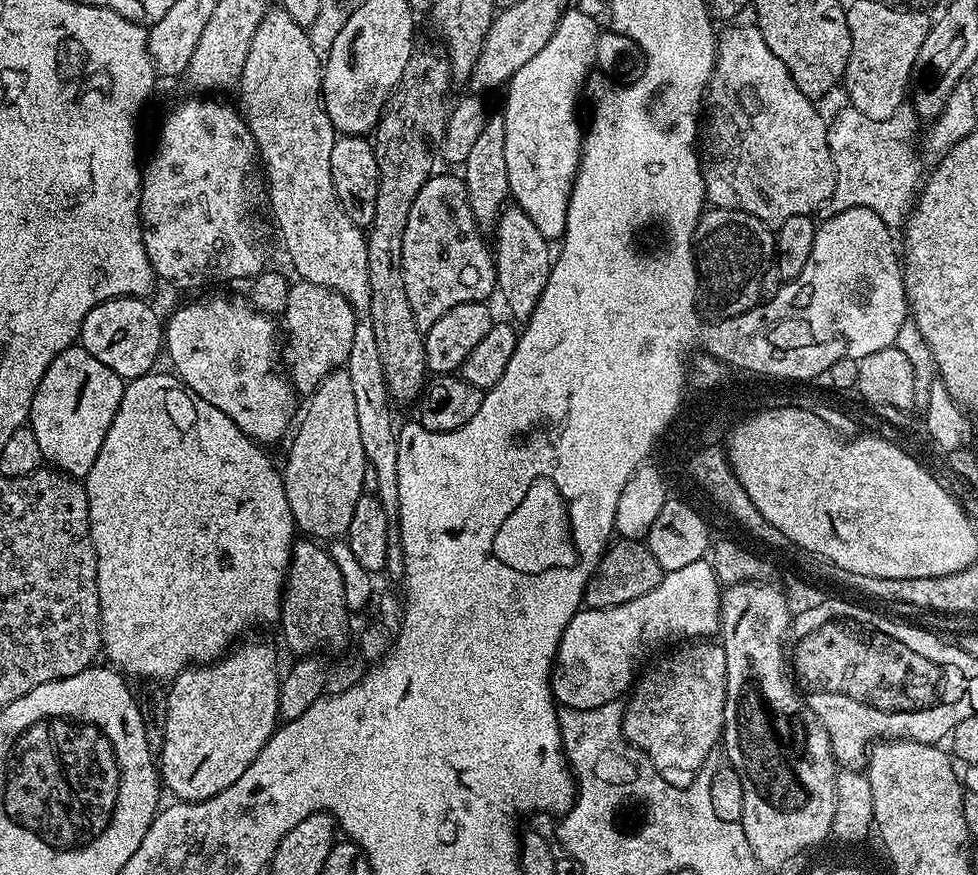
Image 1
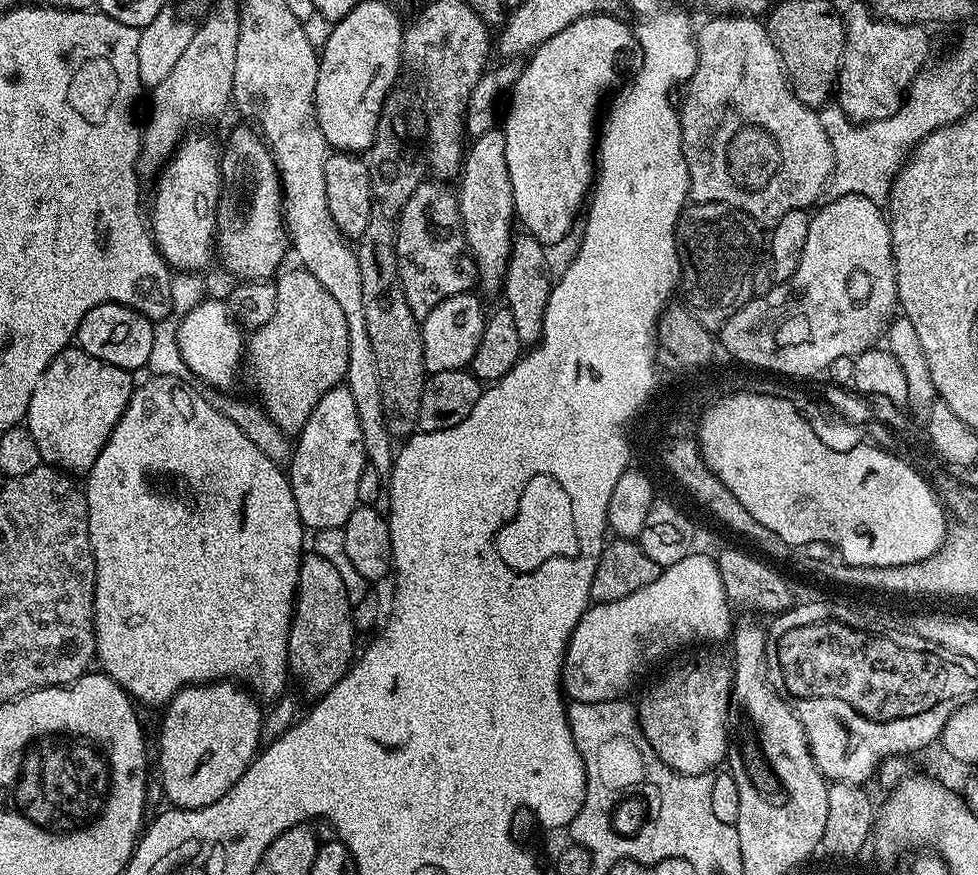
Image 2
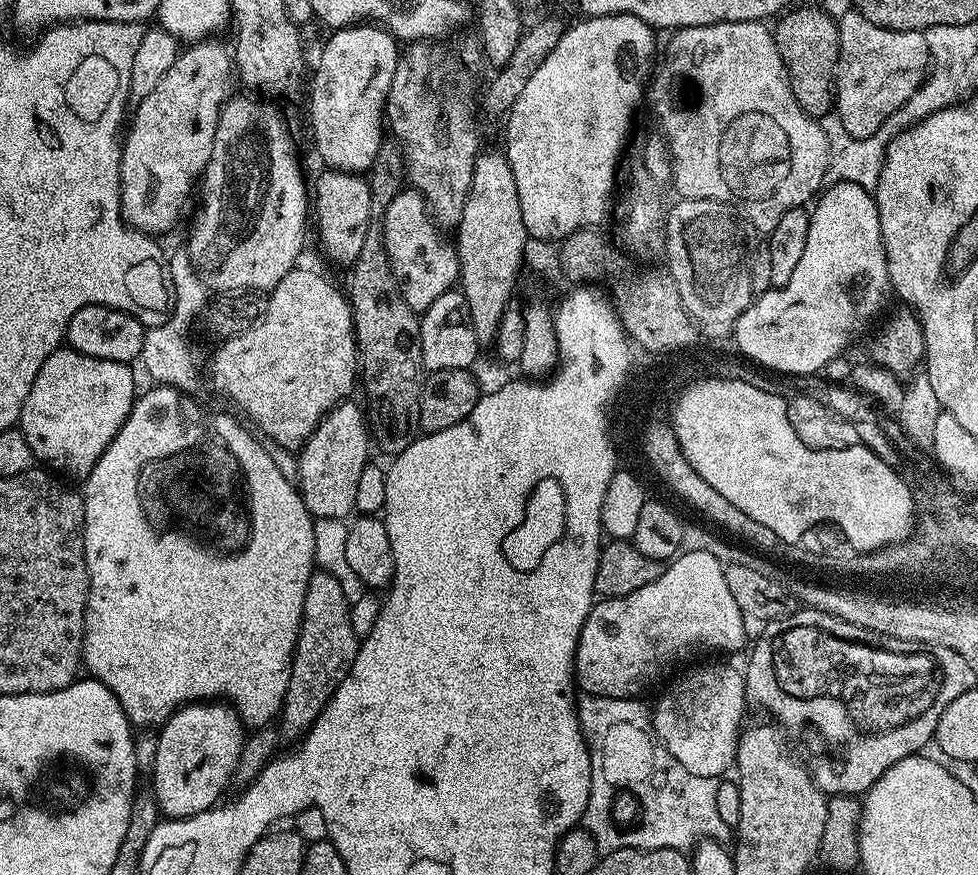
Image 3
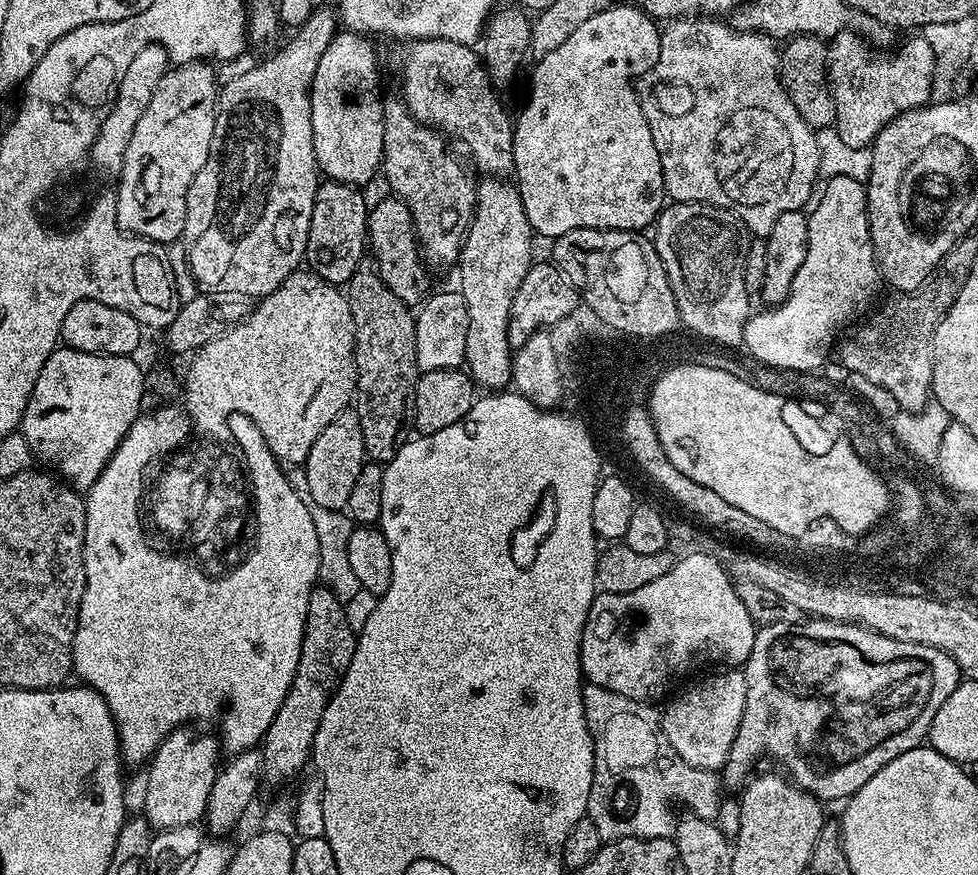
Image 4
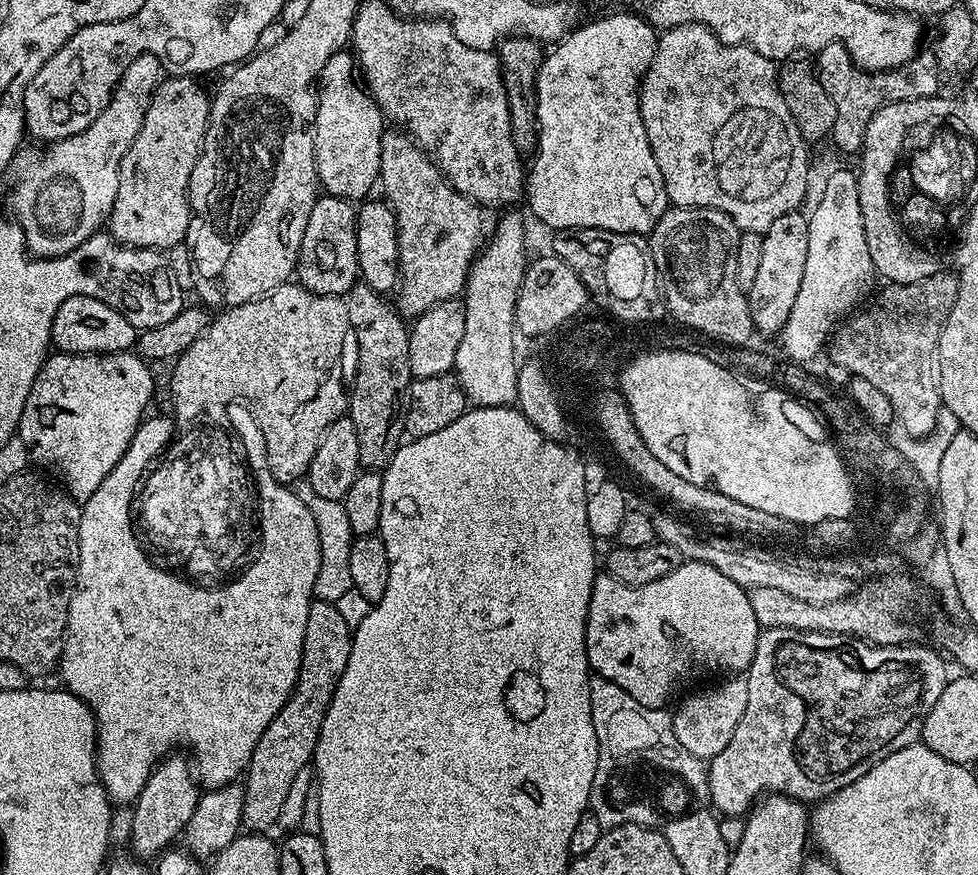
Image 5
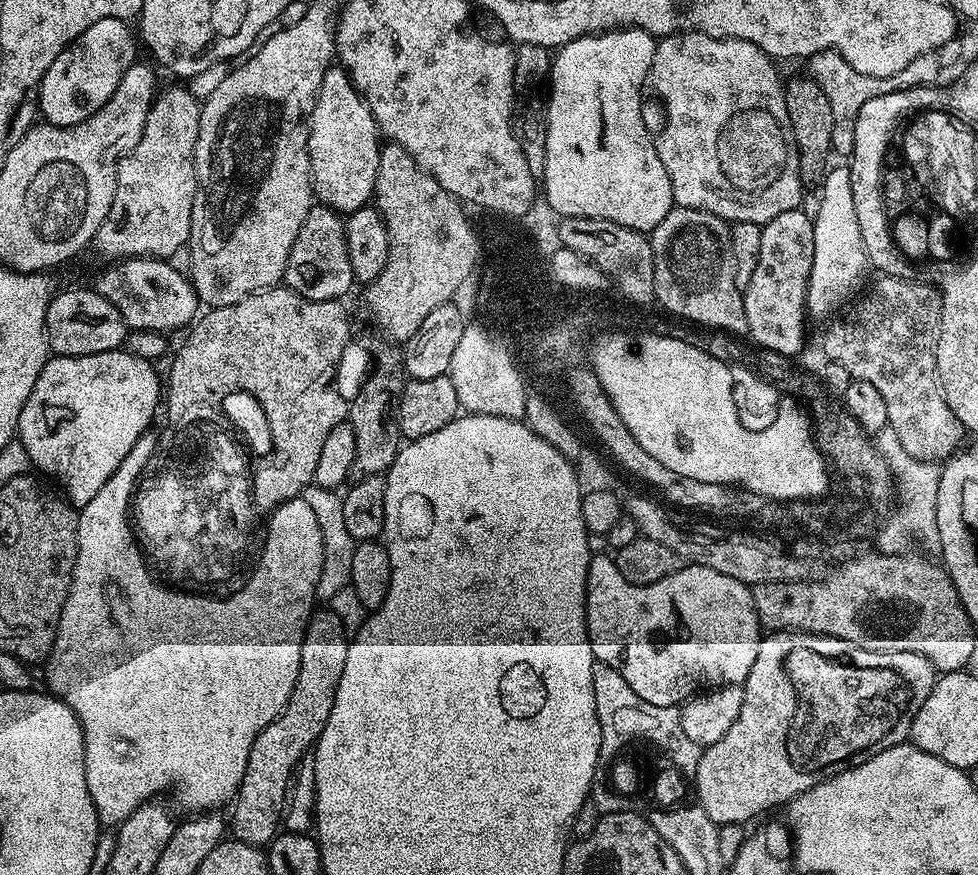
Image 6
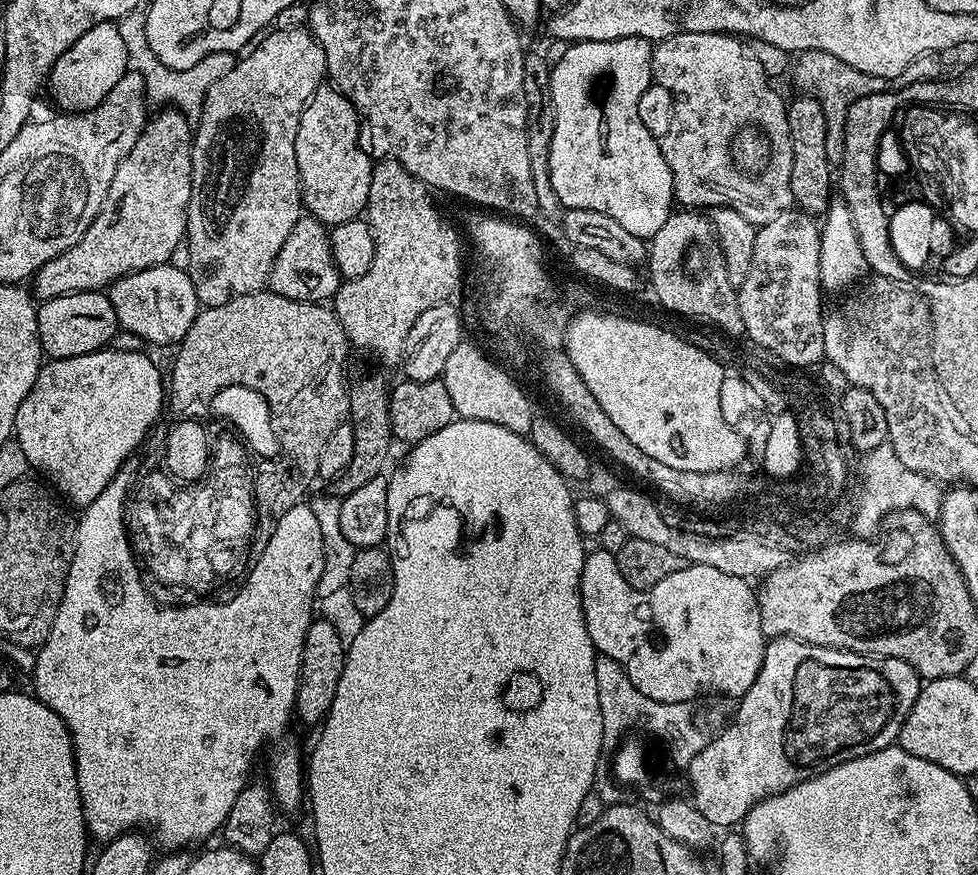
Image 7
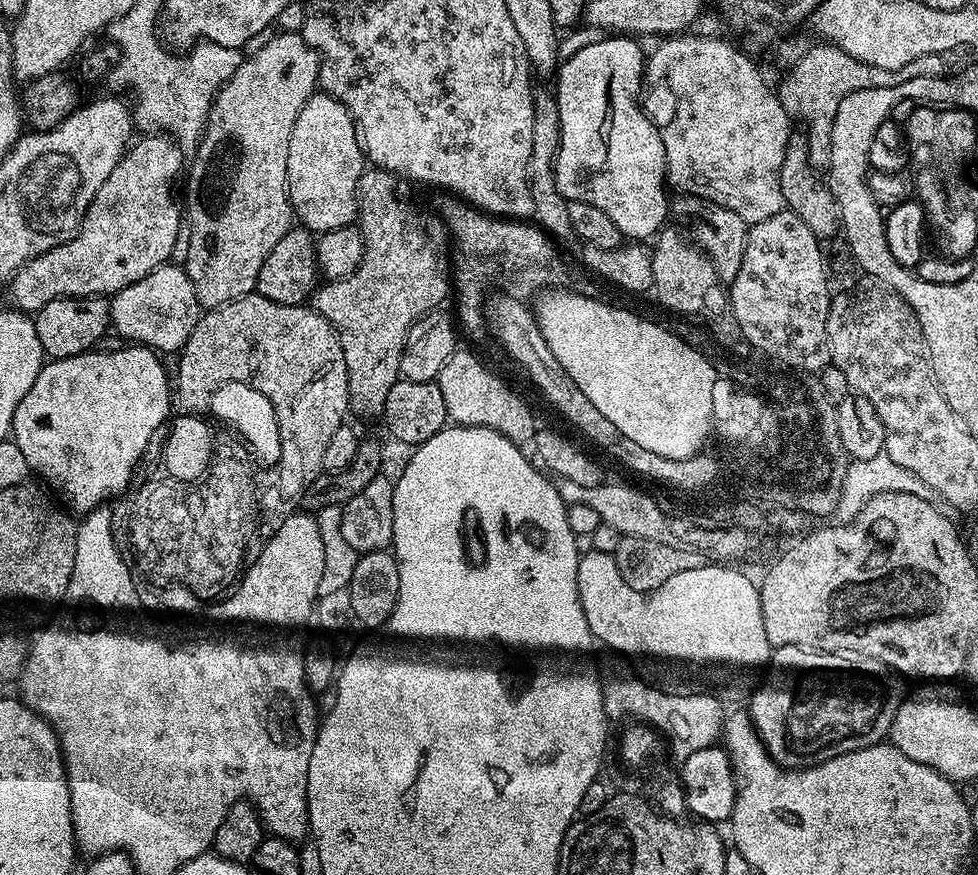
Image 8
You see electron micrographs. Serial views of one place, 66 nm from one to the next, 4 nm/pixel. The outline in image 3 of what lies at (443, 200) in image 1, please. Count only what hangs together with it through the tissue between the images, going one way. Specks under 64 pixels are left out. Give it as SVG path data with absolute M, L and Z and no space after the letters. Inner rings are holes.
M408 186L396 195L382 217L386 258L390 258L390 270L402 290L402 298L418 314L422 314L442 294L453 291L460 279L460 259L455 243L448 240L436 223L422 193Z

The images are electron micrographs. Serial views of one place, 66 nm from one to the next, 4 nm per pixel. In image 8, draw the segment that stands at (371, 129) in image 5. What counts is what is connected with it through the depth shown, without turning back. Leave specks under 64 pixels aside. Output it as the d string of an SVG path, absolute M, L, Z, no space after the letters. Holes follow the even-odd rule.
M313 92L306 106L302 106L302 114L298 114L298 122L294 122L294 130L290 134L290 155L286 158L288 201L292 204L295 219L313 234L349 227L358 216L360 175L365 171L364 149L360 143L356 123L346 106L342 106L342 102L338 102L327 92Z

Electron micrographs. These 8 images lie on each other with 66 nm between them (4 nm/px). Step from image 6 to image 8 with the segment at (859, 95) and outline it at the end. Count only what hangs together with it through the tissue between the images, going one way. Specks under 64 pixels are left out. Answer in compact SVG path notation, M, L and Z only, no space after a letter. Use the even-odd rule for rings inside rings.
M816 42L811 45L809 52L803 55L796 66L783 73L784 81L781 82L780 88L778 84L780 104L793 121L804 120L803 127L806 129L808 138L810 162L816 169L824 170L827 169L832 153L830 134L834 126L834 114L838 114L838 102L846 98L846 94L854 94L854 90L894 86L910 78L943 76L946 72L944 60L943 55L923 56L914 58L914 62L906 62L906 66L898 70L882 70L873 64L858 62L858 58L852 58L850 54L846 54L846 50L834 44Z

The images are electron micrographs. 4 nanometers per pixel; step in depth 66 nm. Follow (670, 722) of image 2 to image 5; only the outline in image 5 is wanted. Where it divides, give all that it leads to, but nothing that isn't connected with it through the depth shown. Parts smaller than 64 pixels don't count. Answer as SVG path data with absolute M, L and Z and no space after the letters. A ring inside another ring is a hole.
M724 678L721 684L708 688L705 692L696 692L680 704L680 709L672 712L672 729L681 748L701 762L707 762L717 756L726 742L730 742L742 714L746 714L746 694L748 682L744 678Z

